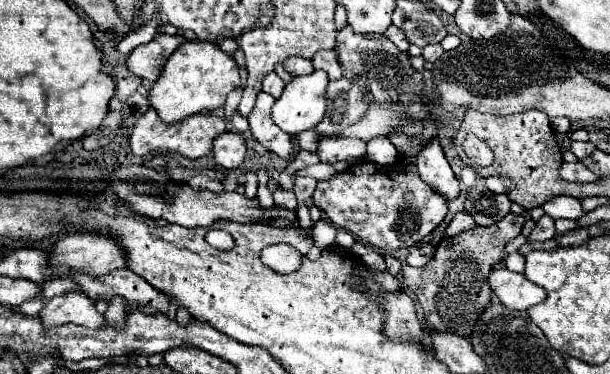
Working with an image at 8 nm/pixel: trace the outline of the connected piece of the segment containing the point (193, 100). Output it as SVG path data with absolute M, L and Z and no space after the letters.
M185 41L165 61L159 79L149 89L149 103L161 121L183 121L195 113L221 107L227 95L239 87L239 67L233 57L209 41Z

